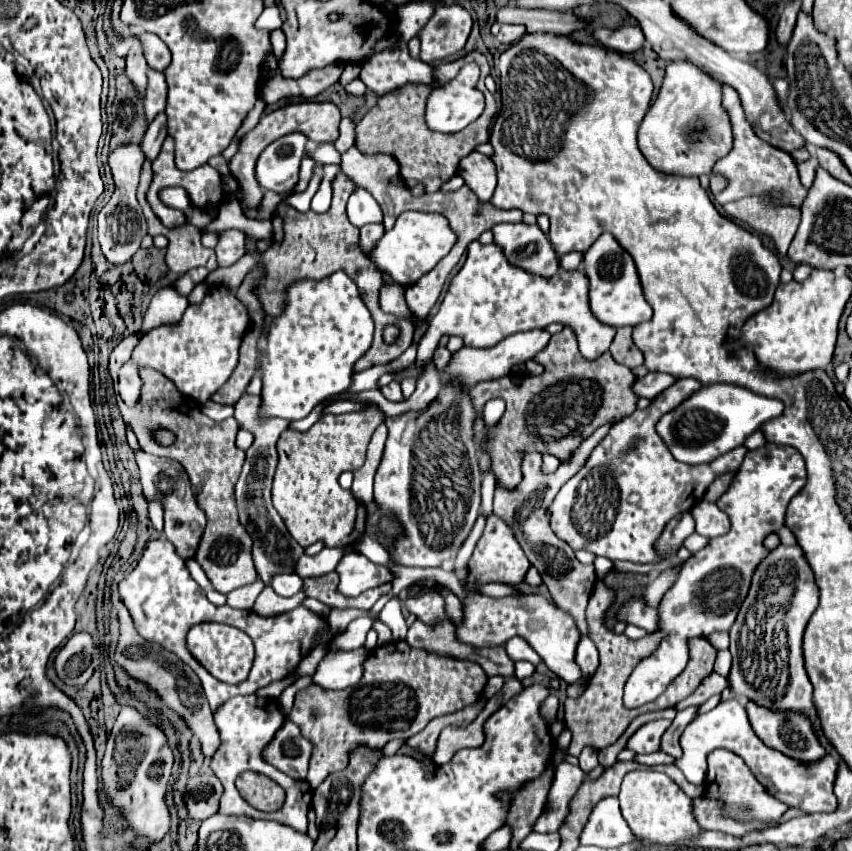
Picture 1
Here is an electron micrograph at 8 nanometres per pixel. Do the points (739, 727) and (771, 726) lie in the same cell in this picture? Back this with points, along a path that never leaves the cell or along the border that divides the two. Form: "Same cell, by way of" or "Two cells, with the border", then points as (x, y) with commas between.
Two cells, with the border (741, 699), (755, 733), (758, 733), (758, 736), (766, 744), (799, 761), (814, 761)

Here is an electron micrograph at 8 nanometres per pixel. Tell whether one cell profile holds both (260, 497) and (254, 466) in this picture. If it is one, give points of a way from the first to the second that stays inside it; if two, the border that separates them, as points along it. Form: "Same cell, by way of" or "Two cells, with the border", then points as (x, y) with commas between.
Same cell, by way of (256, 482)

